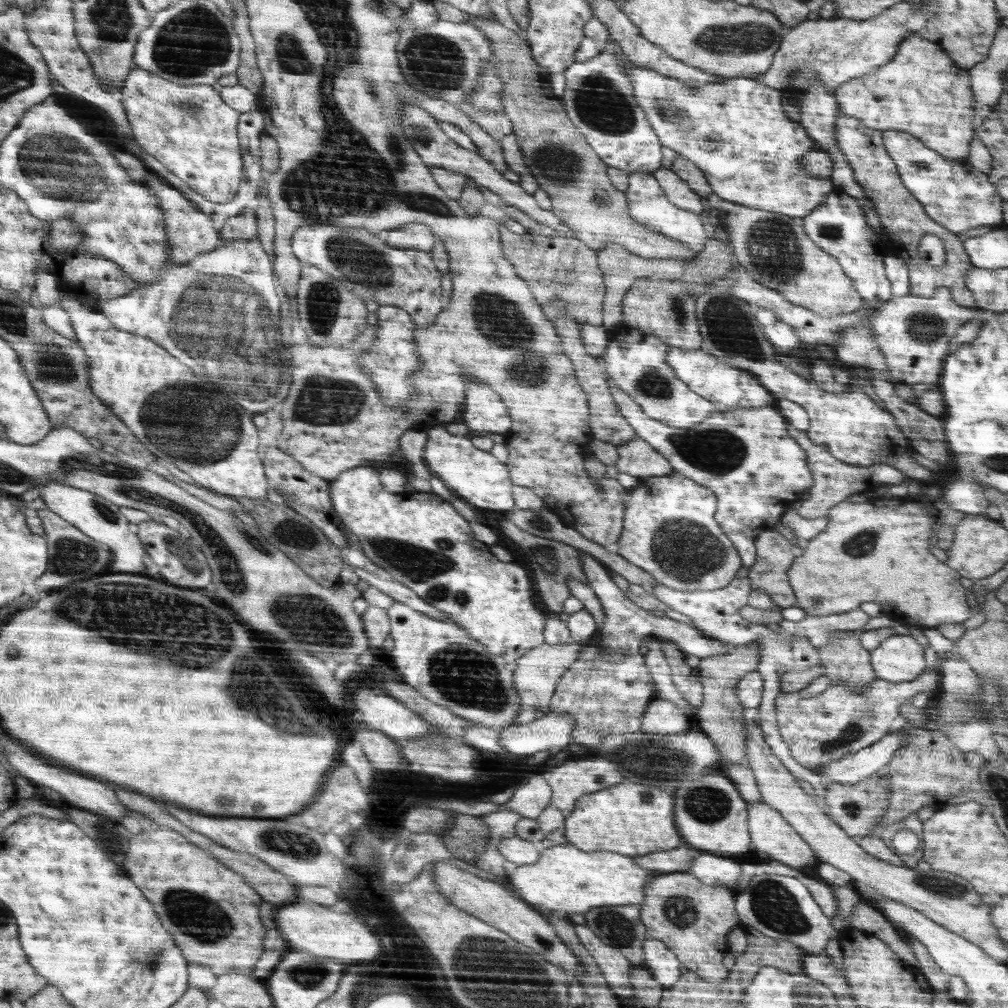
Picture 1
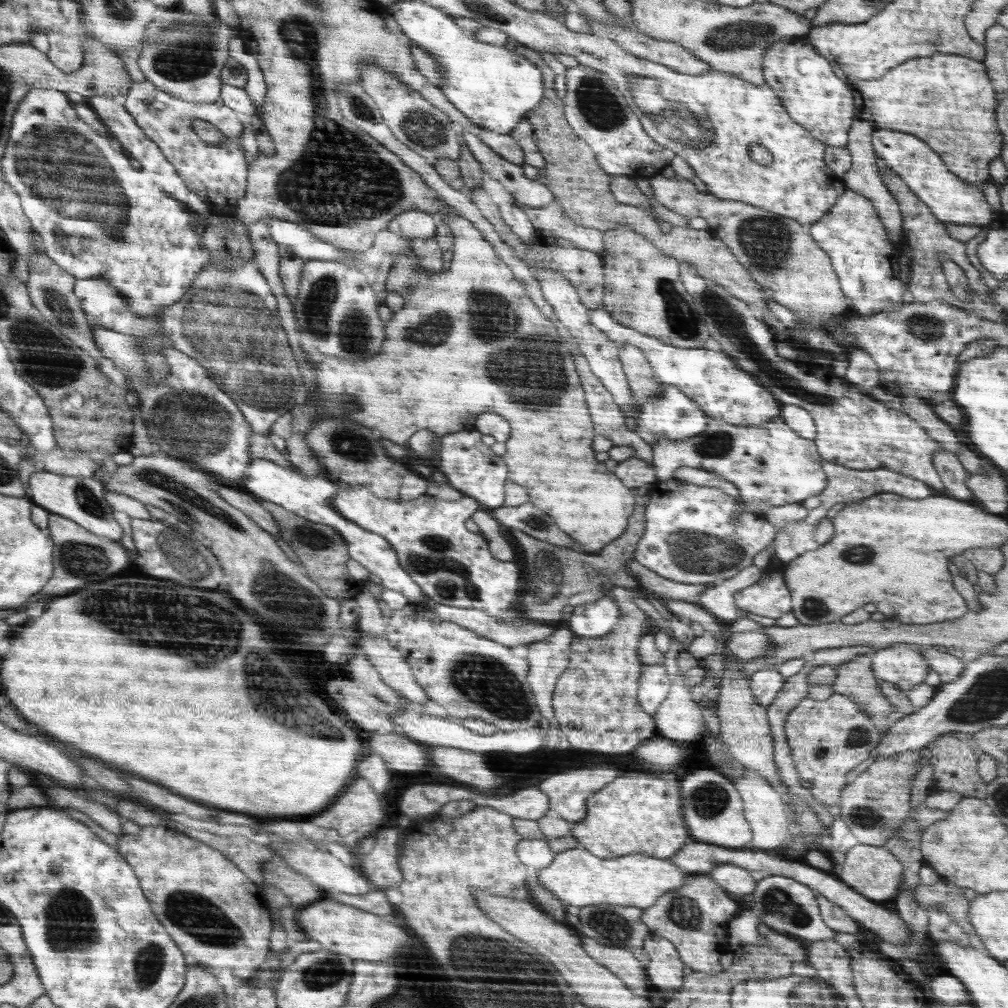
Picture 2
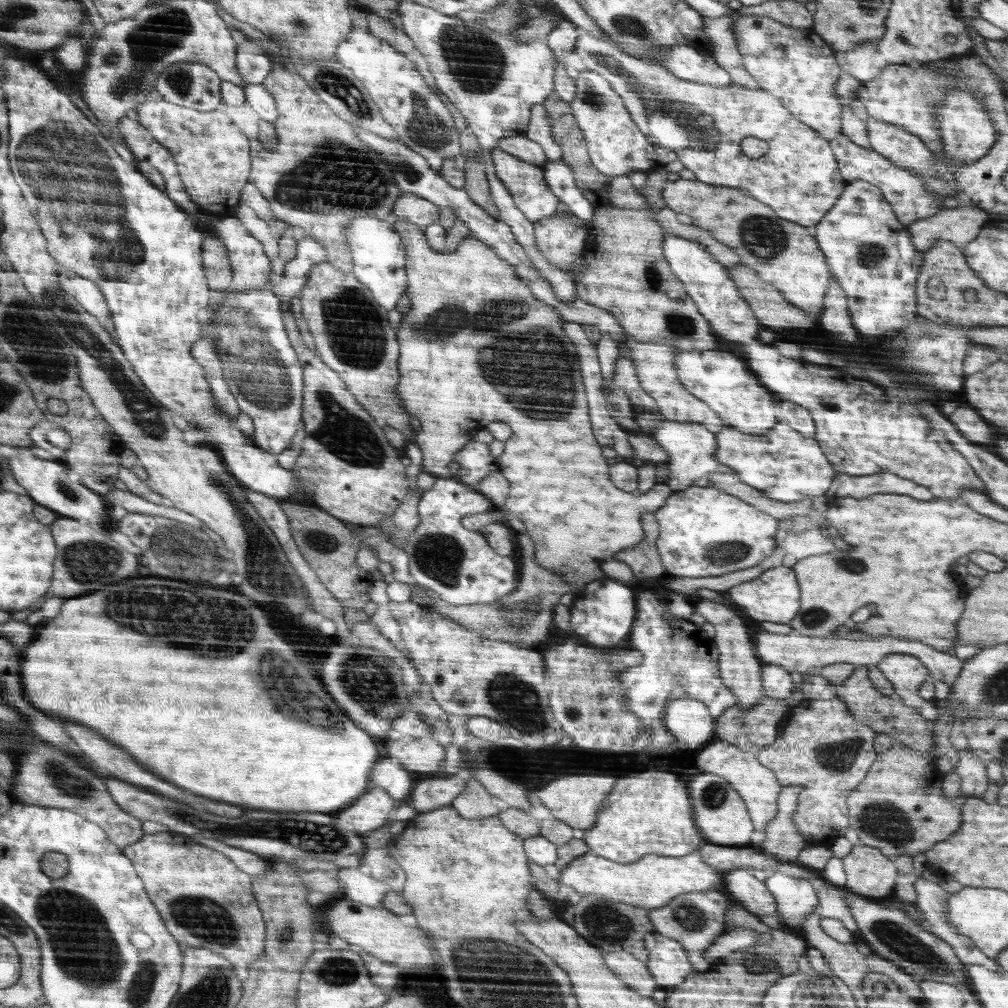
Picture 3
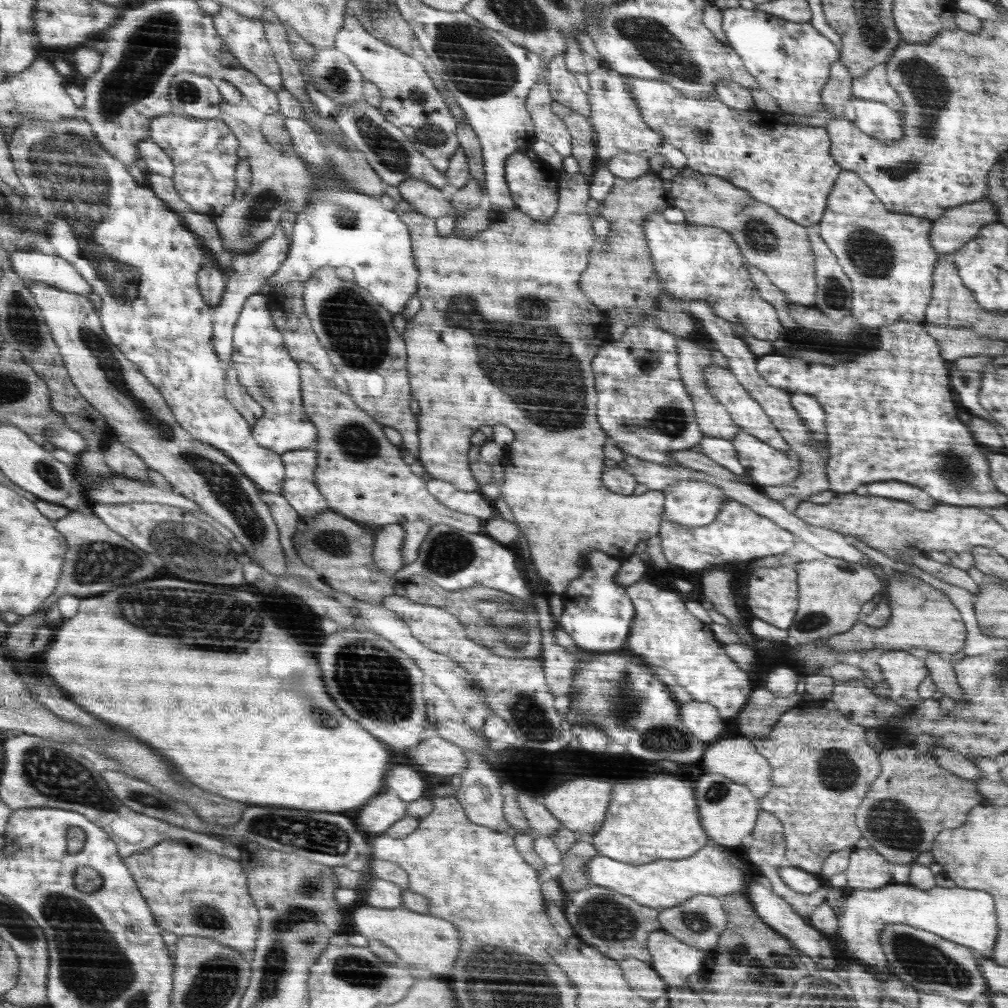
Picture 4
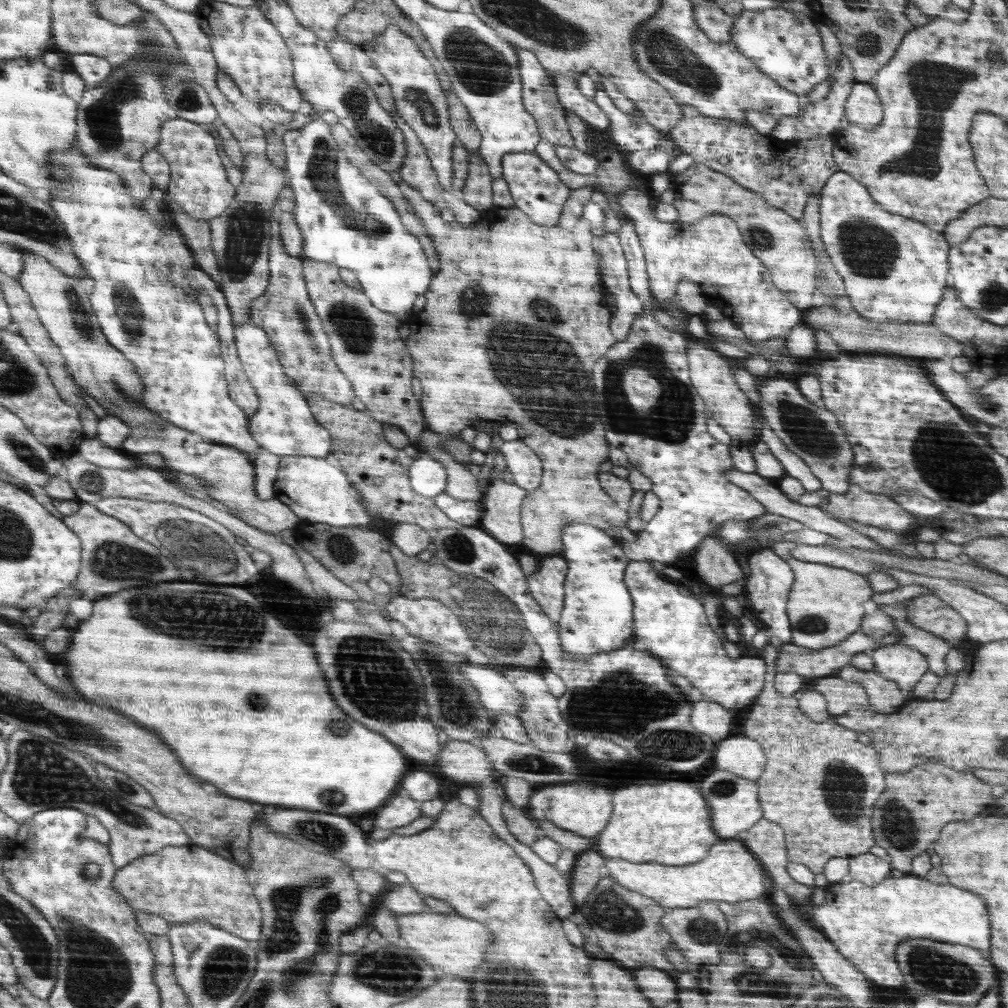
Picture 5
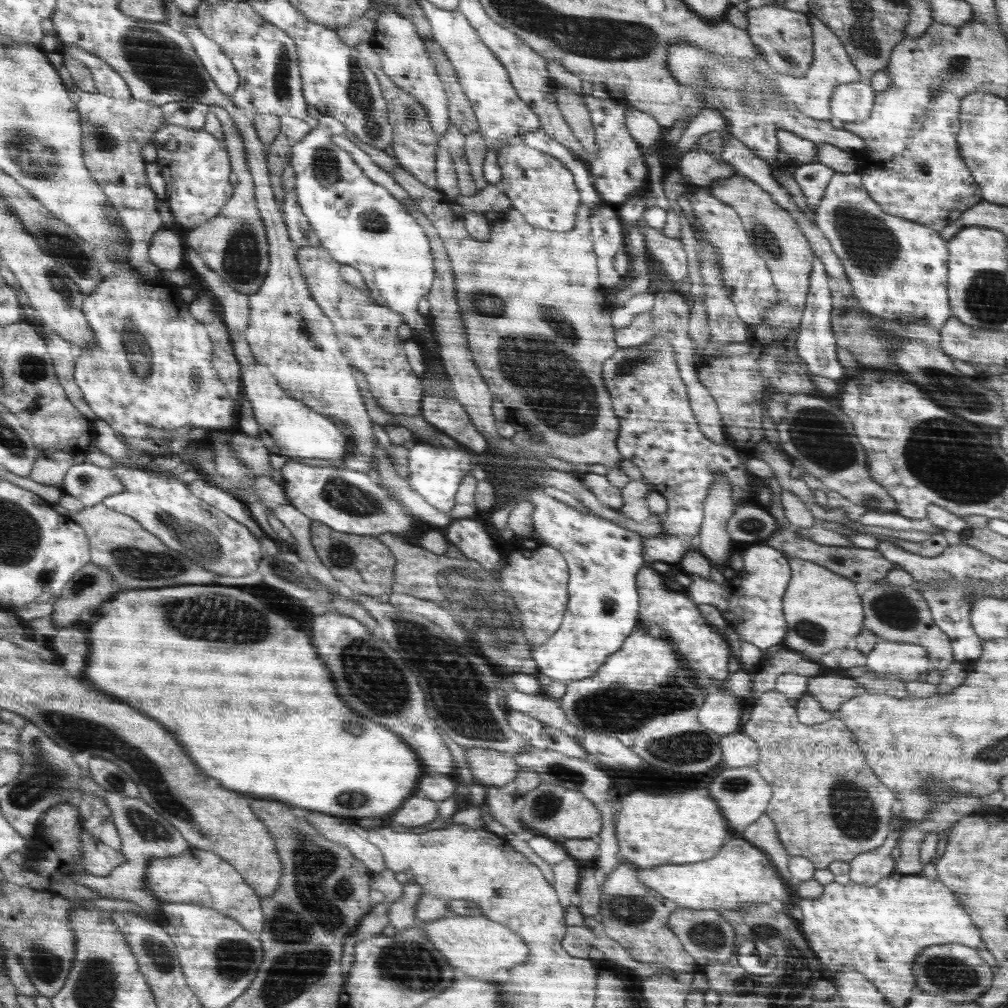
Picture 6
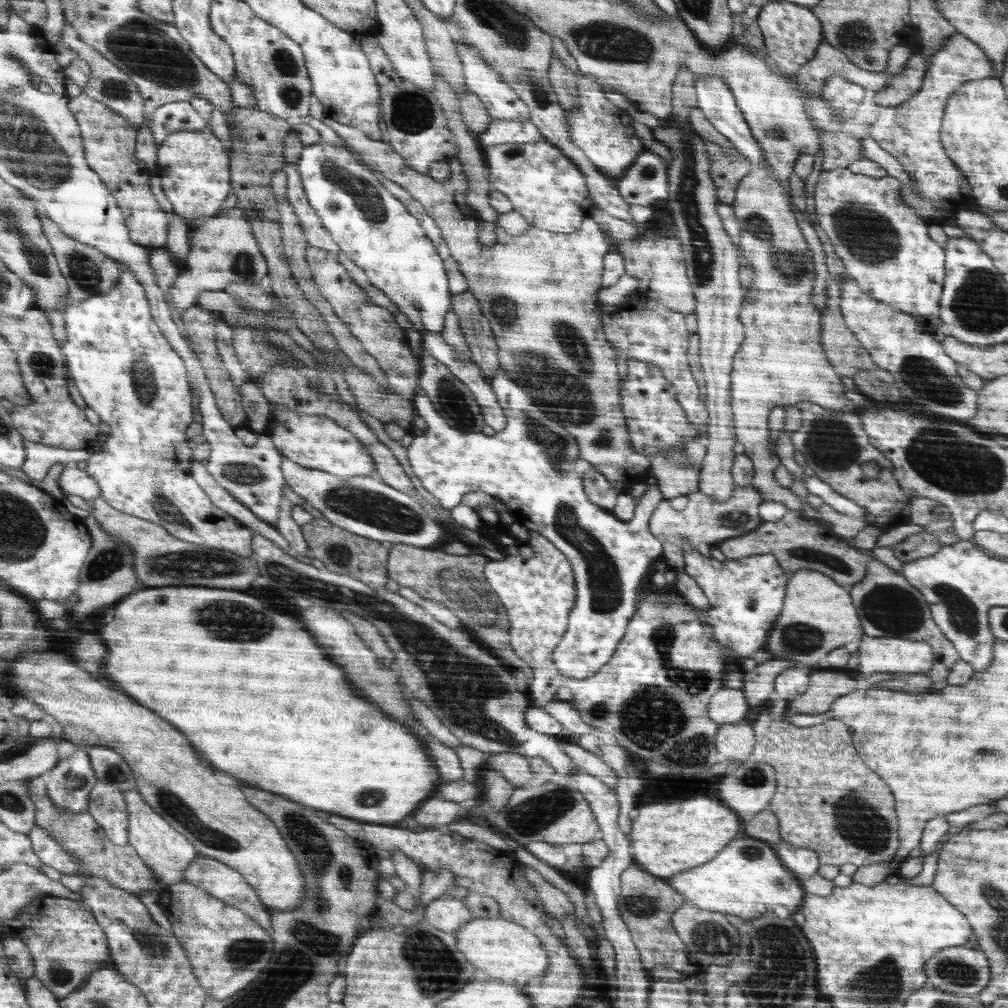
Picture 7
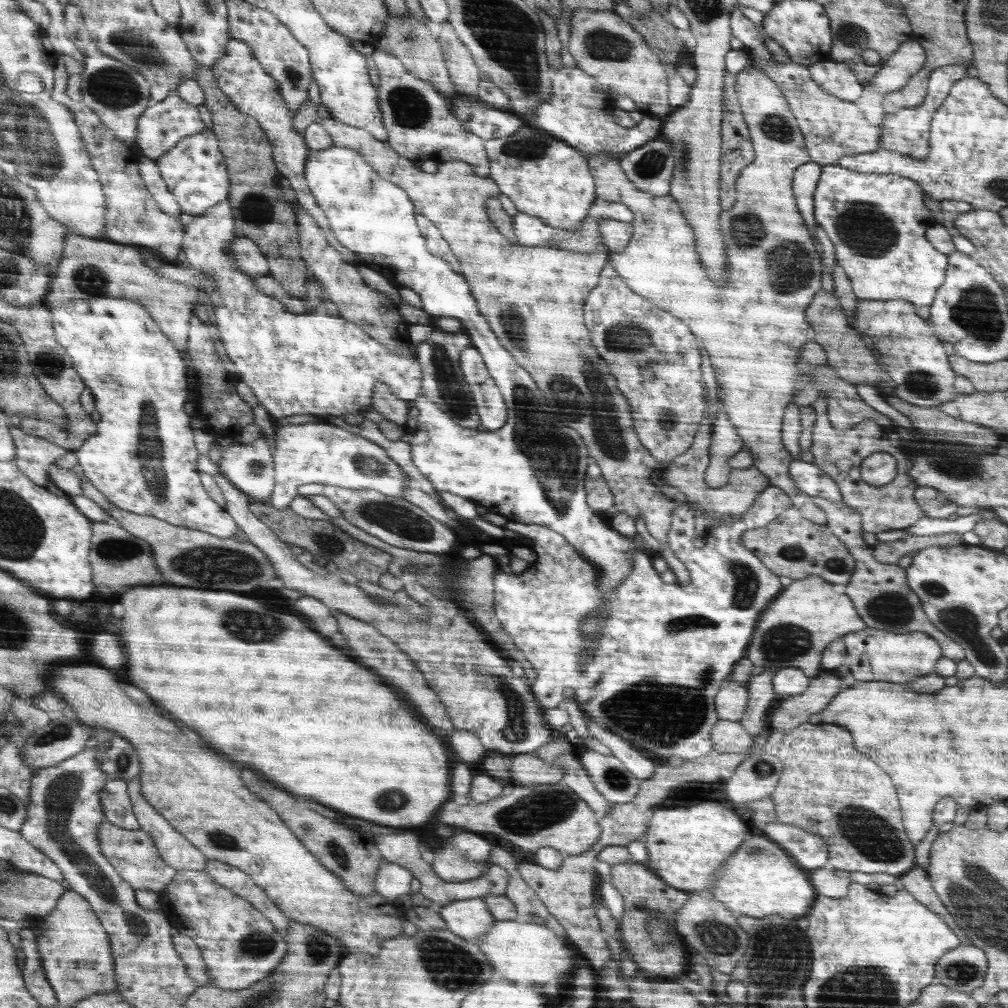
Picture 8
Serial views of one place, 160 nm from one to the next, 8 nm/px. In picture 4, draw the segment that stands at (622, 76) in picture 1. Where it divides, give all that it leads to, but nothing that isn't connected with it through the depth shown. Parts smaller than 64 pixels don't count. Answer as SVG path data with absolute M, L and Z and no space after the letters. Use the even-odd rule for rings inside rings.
M608 67L597 68L587 73L589 82L589 91L587 99L589 102L589 117L587 118L595 129L596 142L598 143L598 161L597 171L591 180L591 197L597 201L604 200L607 194L615 186L615 174L607 169L607 162L617 154L637 154L650 158L654 154L662 154L674 168L683 168L687 166L687 155L682 150L678 150L669 142L666 142L663 135L658 134L654 129L643 121L643 115L640 114L639 107L635 99L625 89L623 78L619 72Z

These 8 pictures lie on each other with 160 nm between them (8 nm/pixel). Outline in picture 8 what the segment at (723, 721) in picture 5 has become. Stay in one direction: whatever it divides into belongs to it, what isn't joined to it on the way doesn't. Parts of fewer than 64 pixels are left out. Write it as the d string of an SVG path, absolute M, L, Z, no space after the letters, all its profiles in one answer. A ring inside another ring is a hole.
M729 680L719 688L715 696L715 710L718 712L719 720L739 721L745 713L746 704L750 704L749 692L738 682Z

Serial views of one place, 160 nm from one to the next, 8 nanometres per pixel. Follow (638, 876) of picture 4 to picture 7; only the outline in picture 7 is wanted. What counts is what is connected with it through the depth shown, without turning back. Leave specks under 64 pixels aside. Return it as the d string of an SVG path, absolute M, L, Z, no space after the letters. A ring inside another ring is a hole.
M740 837L724 847L710 862L666 880L672 889L692 901L702 910L722 912L726 915L755 919L776 906L785 906L792 913L801 910L804 888L796 882L794 873L782 866L780 858L769 844L758 838Z

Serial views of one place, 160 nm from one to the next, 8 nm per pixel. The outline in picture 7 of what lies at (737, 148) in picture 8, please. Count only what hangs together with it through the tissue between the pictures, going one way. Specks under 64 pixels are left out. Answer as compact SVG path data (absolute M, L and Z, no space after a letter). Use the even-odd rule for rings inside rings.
M706 142L705 147L711 160L710 179L716 186L719 202L731 205L739 181L750 173L754 165L736 148L725 152L723 146L710 142Z

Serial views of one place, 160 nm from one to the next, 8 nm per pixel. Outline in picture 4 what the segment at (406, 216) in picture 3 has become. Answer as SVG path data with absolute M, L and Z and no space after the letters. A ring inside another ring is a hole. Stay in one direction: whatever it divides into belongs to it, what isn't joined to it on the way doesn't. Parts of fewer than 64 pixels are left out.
M408 179L398 186L403 200L411 204L420 214L430 218L440 218L454 213L455 219L461 219L465 212L455 212L451 201L442 196L442 191L428 185L428 182L420 179Z

